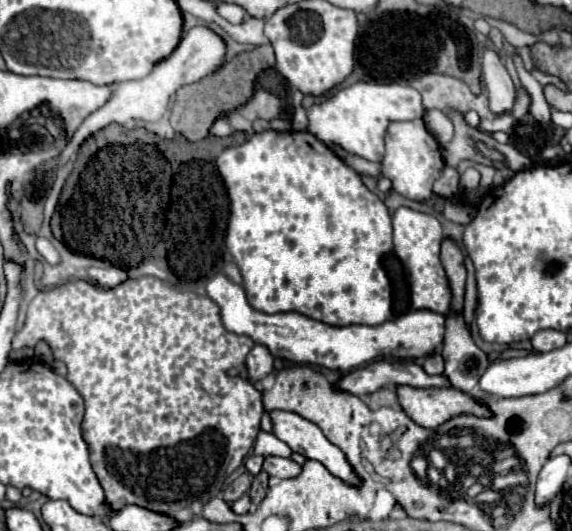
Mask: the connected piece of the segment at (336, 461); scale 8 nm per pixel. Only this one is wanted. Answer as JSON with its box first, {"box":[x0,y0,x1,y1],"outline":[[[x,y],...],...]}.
{"box":[270,411,358,485],"outline":[[[270,411],[270,421],[272,421],[272,433],[284,443],[288,443],[292,451],[302,453],[308,459],[322,461],[322,465],[332,475],[352,485],[358,485],[356,473],[354,469],[350,469],[350,463],[346,461],[344,453],[324,437],[318,425],[290,411]]]}

